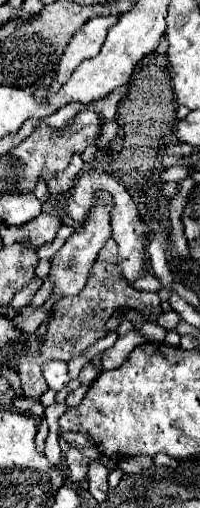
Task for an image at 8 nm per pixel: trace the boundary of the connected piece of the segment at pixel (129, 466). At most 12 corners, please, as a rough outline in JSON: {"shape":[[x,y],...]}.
{"shape":[[146,455],[124,457],[118,467],[124,473],[140,473],[152,465]]}

